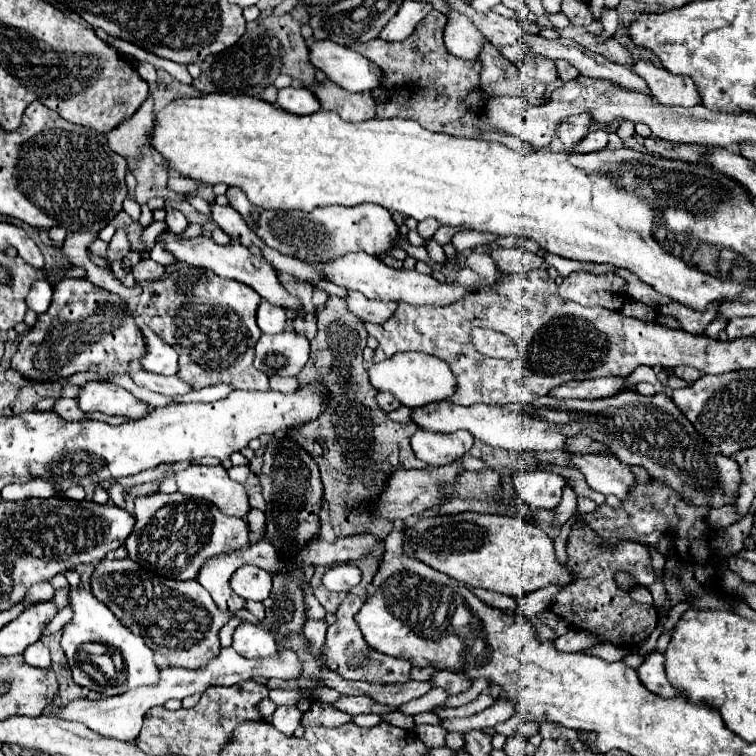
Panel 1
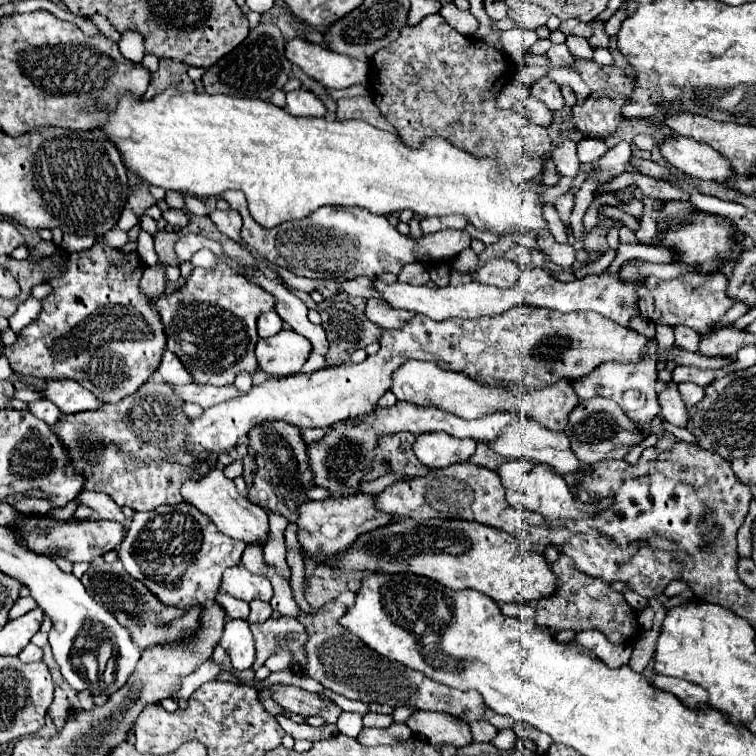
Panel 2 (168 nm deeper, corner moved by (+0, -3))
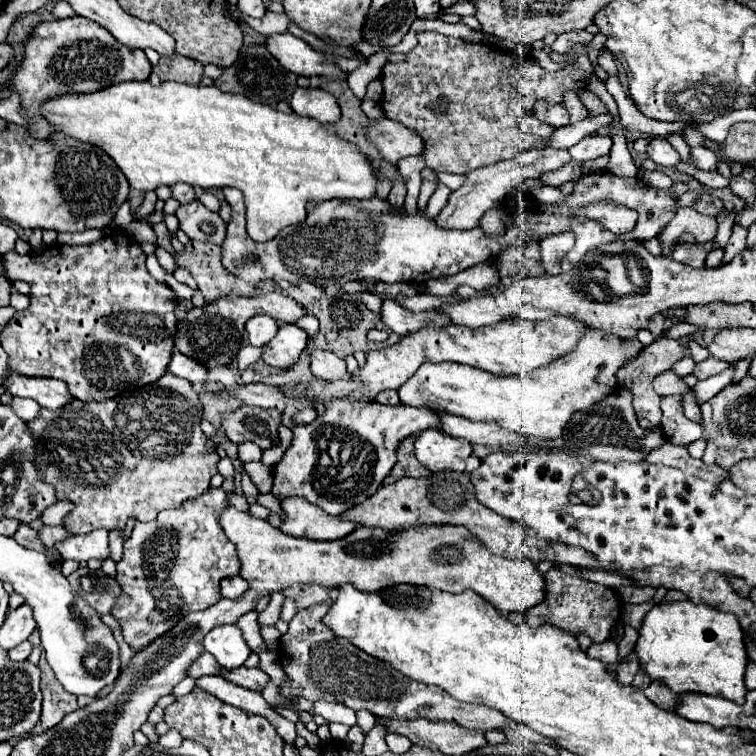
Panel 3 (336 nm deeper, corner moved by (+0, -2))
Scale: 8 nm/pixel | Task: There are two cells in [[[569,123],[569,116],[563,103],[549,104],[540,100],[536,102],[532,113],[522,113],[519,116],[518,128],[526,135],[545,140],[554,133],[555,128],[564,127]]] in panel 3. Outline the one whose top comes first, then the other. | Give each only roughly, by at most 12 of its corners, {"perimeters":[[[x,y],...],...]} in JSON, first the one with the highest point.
{"perimeters":[[[536,102],[532,114],[551,128],[570,123],[563,103]],[[532,113],[519,116],[518,128],[542,140],[555,131]]]}

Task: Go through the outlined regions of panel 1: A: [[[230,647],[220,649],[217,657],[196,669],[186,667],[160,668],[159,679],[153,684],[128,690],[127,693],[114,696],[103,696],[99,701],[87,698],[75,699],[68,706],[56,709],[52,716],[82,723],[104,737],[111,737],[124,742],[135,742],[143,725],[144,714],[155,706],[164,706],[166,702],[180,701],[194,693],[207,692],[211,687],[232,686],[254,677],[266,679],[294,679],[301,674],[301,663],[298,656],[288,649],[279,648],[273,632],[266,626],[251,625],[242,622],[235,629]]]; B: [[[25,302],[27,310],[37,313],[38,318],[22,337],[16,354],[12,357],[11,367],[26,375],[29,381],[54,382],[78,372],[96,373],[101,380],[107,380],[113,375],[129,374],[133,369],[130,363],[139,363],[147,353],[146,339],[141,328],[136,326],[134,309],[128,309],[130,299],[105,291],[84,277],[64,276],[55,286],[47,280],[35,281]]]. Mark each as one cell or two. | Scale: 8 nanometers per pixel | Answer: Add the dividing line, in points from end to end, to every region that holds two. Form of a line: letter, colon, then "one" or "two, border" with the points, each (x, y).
A: two, border (231, 645), (236, 651), (247, 658), (269, 656), (279, 648)
B: two, border (53, 286), (49, 305), (38, 315)

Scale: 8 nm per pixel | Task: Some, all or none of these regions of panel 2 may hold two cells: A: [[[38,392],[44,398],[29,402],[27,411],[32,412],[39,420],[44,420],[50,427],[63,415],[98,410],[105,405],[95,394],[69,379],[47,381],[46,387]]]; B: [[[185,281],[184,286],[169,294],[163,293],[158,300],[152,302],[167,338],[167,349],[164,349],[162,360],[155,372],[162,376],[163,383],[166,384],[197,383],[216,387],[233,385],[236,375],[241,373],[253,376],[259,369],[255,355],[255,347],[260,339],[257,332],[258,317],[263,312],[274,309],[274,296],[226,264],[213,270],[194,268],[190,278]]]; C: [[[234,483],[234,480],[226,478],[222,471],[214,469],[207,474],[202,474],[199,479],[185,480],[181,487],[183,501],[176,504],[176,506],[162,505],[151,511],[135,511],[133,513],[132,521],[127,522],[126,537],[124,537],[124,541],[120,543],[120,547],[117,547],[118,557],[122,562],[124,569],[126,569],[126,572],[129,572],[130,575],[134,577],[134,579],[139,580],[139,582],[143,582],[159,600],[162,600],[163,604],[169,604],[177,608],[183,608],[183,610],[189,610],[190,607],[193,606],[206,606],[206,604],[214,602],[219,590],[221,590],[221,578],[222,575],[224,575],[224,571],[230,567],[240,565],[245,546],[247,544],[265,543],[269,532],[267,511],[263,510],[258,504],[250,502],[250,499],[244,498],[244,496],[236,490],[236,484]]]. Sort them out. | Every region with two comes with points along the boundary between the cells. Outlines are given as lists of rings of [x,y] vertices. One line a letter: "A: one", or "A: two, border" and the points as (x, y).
A: two, border (44, 398), (50, 399), (63, 414)
B: two, border (167, 349), (179, 360), (191, 376), (193, 382)
C: two, border (183, 501), (191, 503), (223, 533), (242, 540), (246, 544)

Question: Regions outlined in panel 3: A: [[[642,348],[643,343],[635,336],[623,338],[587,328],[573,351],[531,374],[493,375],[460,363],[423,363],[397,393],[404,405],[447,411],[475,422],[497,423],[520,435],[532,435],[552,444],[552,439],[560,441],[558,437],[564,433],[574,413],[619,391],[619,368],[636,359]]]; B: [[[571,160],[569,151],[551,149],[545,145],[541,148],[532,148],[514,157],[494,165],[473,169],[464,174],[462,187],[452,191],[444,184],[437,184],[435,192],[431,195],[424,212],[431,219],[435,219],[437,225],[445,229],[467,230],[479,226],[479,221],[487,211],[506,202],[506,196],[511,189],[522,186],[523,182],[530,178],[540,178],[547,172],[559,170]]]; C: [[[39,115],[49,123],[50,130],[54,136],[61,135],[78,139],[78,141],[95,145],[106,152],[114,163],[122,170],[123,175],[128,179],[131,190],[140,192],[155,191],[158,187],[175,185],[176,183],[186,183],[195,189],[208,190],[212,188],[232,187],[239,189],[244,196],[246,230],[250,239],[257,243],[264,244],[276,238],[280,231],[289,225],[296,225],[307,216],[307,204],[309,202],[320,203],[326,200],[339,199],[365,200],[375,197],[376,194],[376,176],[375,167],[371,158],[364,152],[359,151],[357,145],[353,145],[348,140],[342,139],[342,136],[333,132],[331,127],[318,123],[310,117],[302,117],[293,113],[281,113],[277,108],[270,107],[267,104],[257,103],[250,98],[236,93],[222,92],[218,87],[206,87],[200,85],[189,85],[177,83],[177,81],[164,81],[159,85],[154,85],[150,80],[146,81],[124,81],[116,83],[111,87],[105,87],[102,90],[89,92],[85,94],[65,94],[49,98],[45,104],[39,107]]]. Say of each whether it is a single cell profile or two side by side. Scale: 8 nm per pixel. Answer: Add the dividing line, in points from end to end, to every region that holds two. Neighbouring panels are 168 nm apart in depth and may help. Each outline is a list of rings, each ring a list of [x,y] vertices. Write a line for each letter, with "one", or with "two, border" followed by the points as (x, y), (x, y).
A: one
B: two, border (451, 190), (447, 203), (435, 218)
C: one

